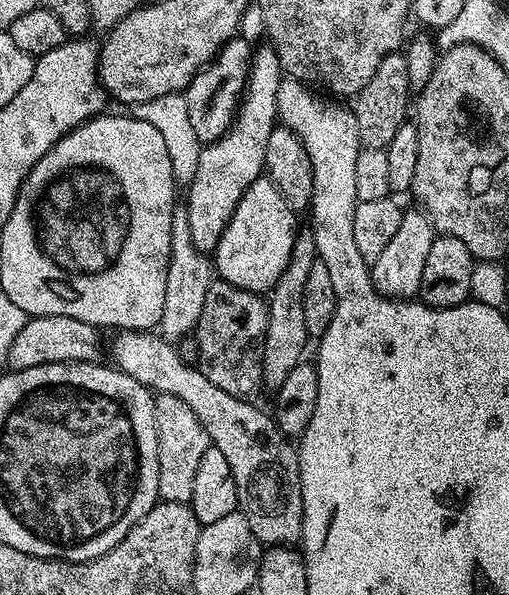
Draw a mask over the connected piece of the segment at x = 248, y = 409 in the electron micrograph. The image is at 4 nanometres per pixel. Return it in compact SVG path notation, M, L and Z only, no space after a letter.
M122 330L110 344L110 356L113 367L119 372L136 378L151 393L180 398L192 414L204 426L211 445L224 454L228 466L232 469L232 482L236 482L236 494L238 495L237 511L242 512L248 518L248 526L252 526L252 534L264 546L294 546L302 538L302 519L304 518L304 506L300 494L300 470L298 469L298 453L295 445L281 432L269 411L261 412L257 403L240 398L232 398L232 394L220 390L213 382L208 382L204 374L192 364L185 364L180 358L177 347L171 341L162 339L161 335L153 331L131 332Z

